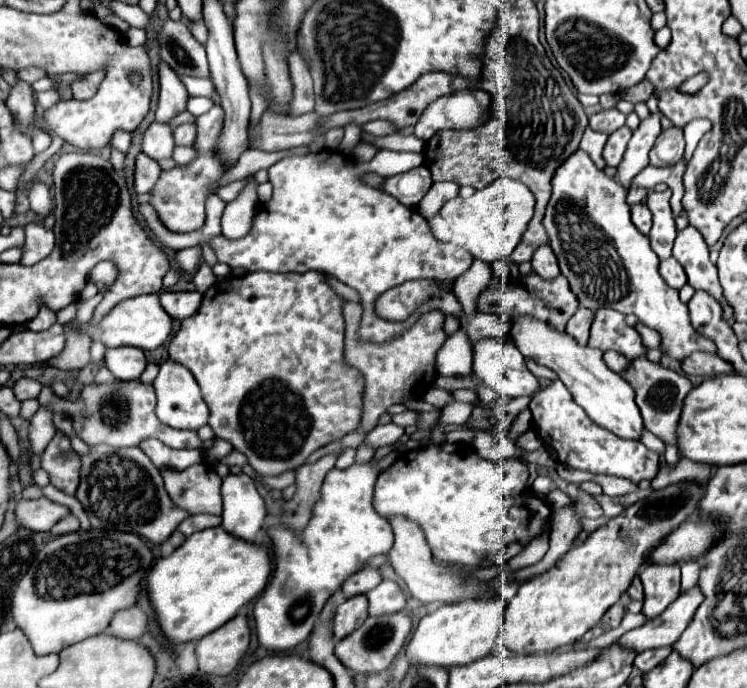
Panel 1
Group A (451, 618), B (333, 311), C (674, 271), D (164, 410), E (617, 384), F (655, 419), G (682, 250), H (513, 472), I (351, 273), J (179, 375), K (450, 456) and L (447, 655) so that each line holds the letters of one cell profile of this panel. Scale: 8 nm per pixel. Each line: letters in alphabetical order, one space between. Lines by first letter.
A L
B
C
D J
E
F
G
H K
I

